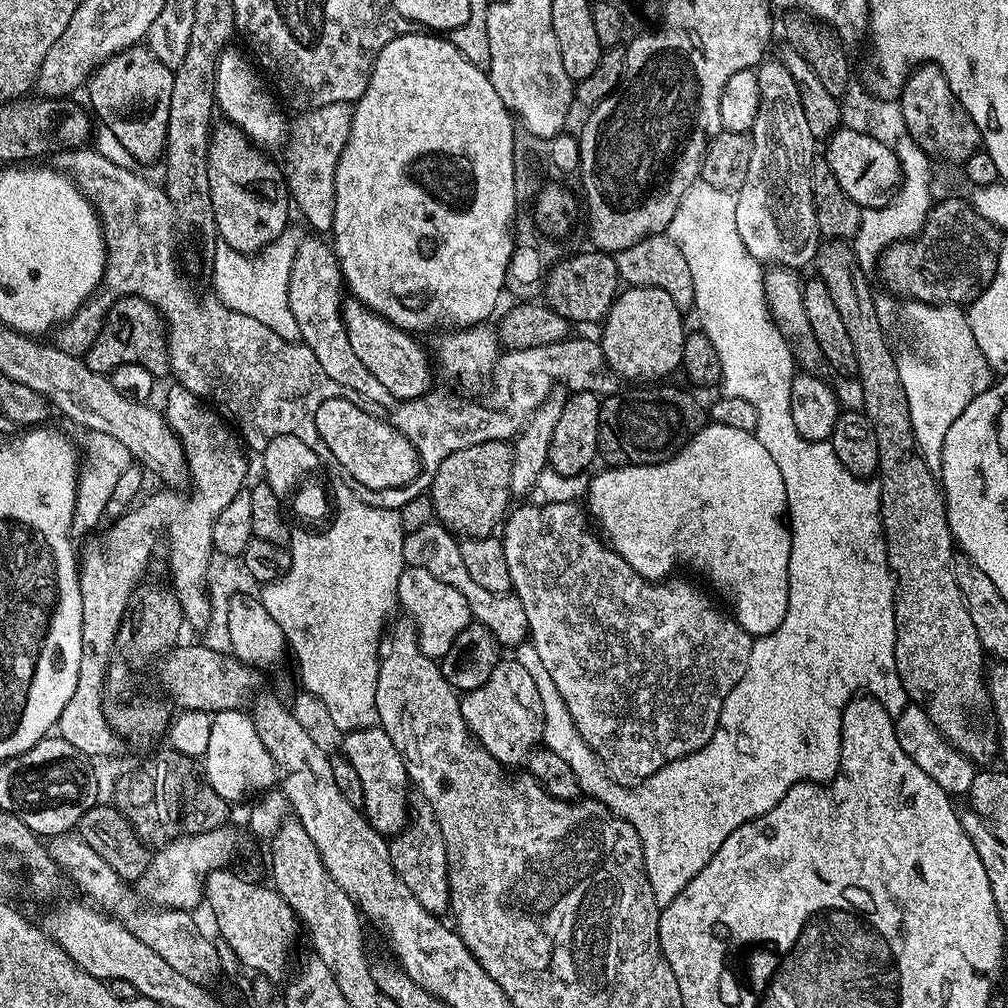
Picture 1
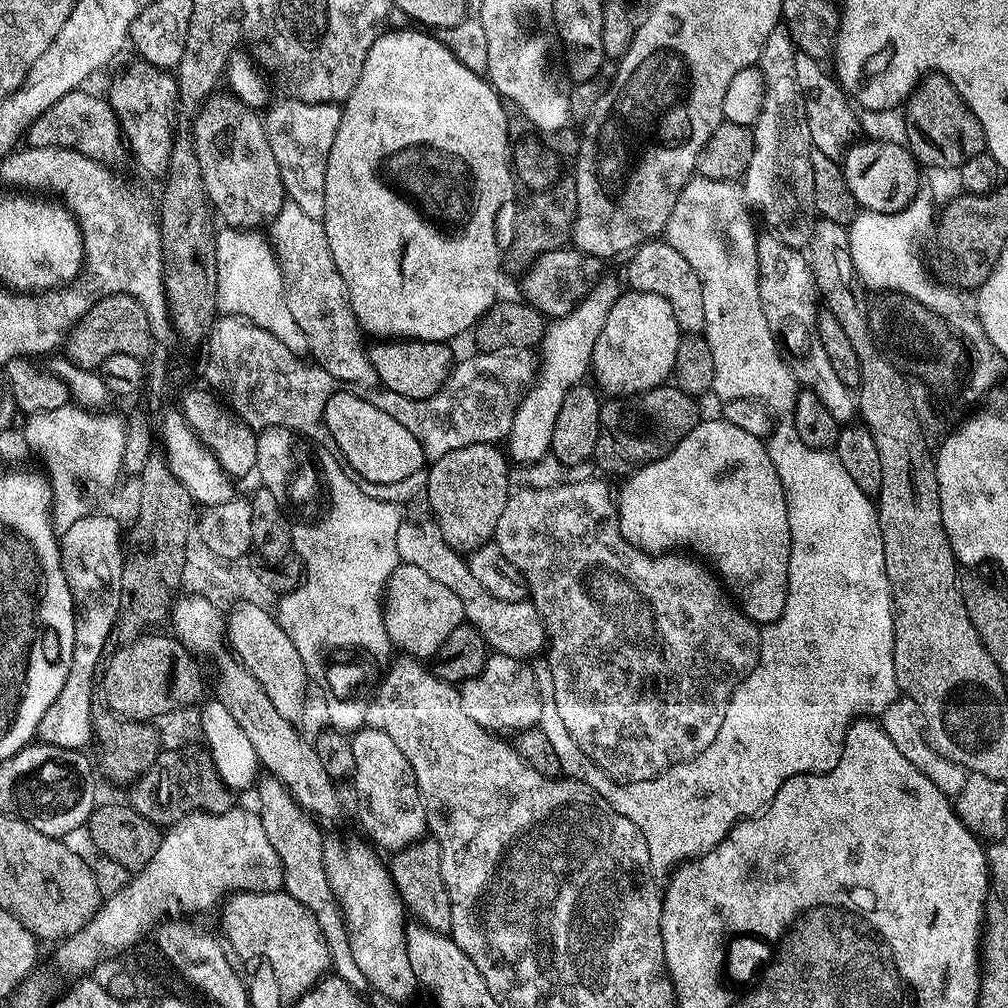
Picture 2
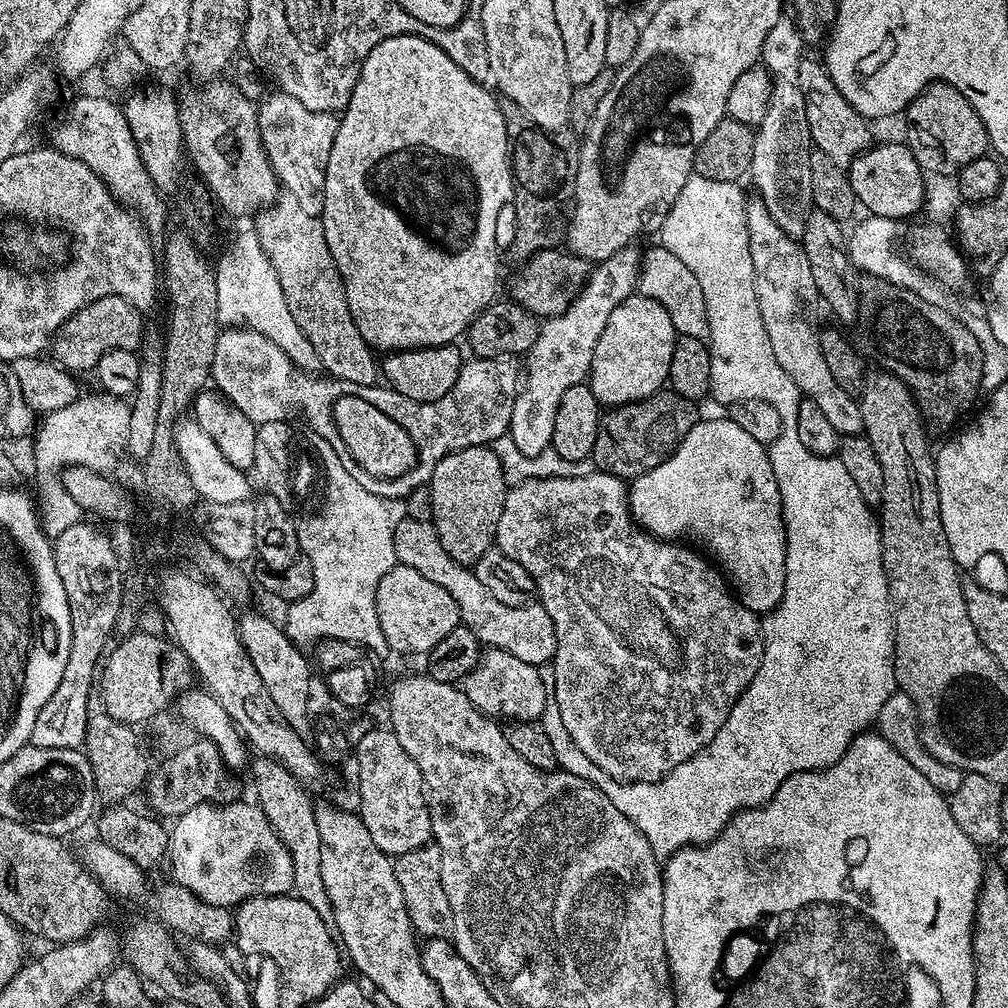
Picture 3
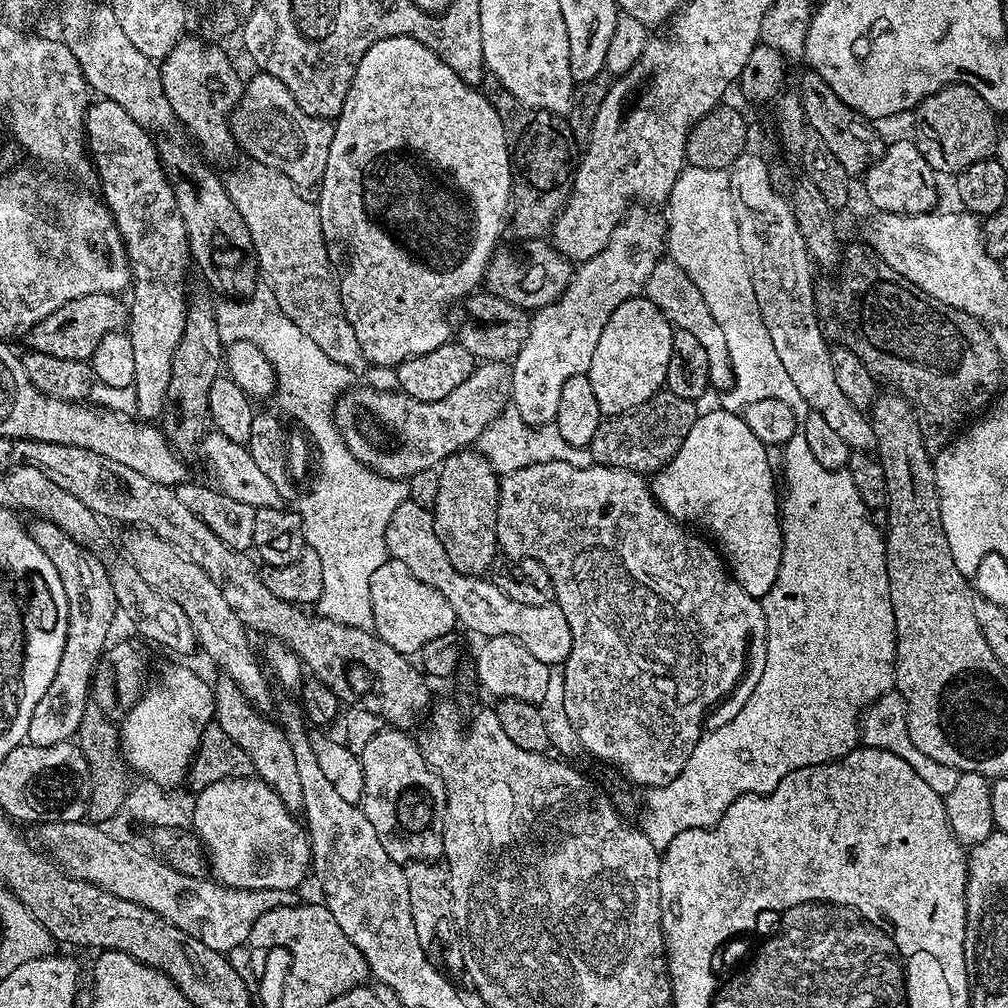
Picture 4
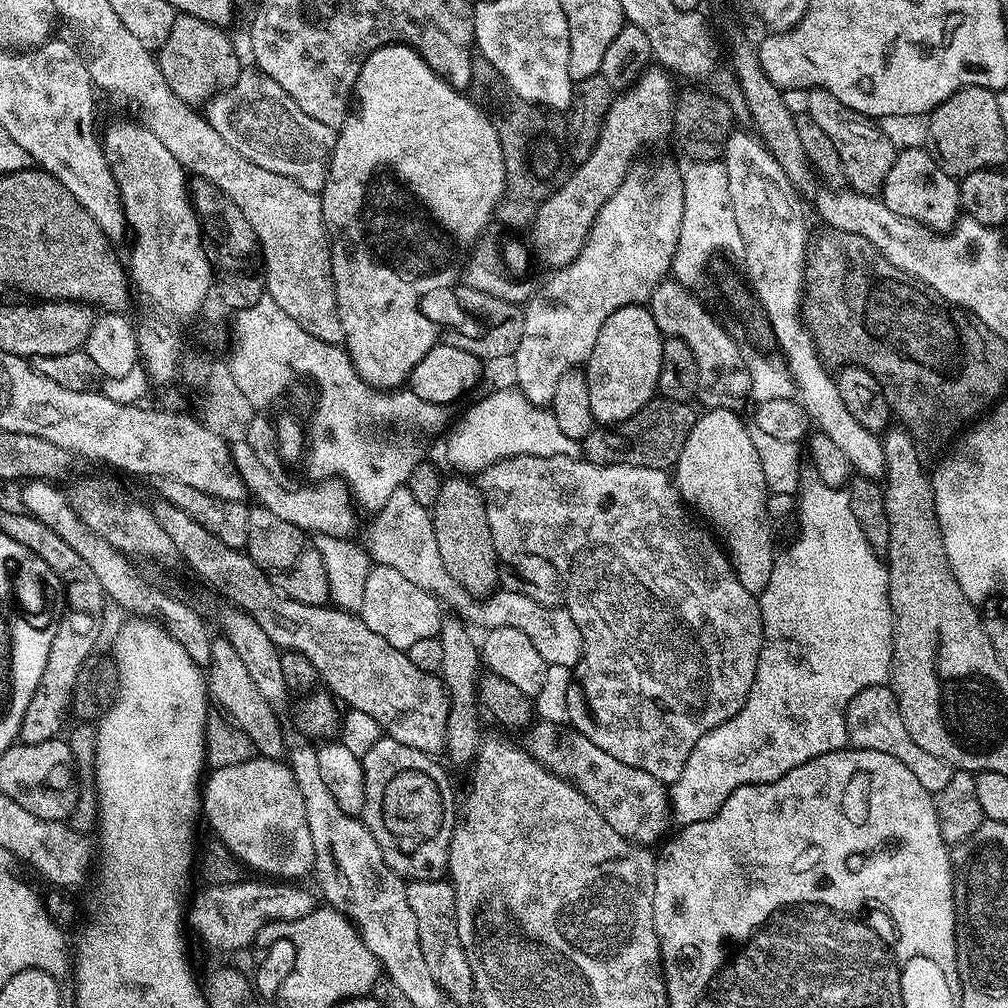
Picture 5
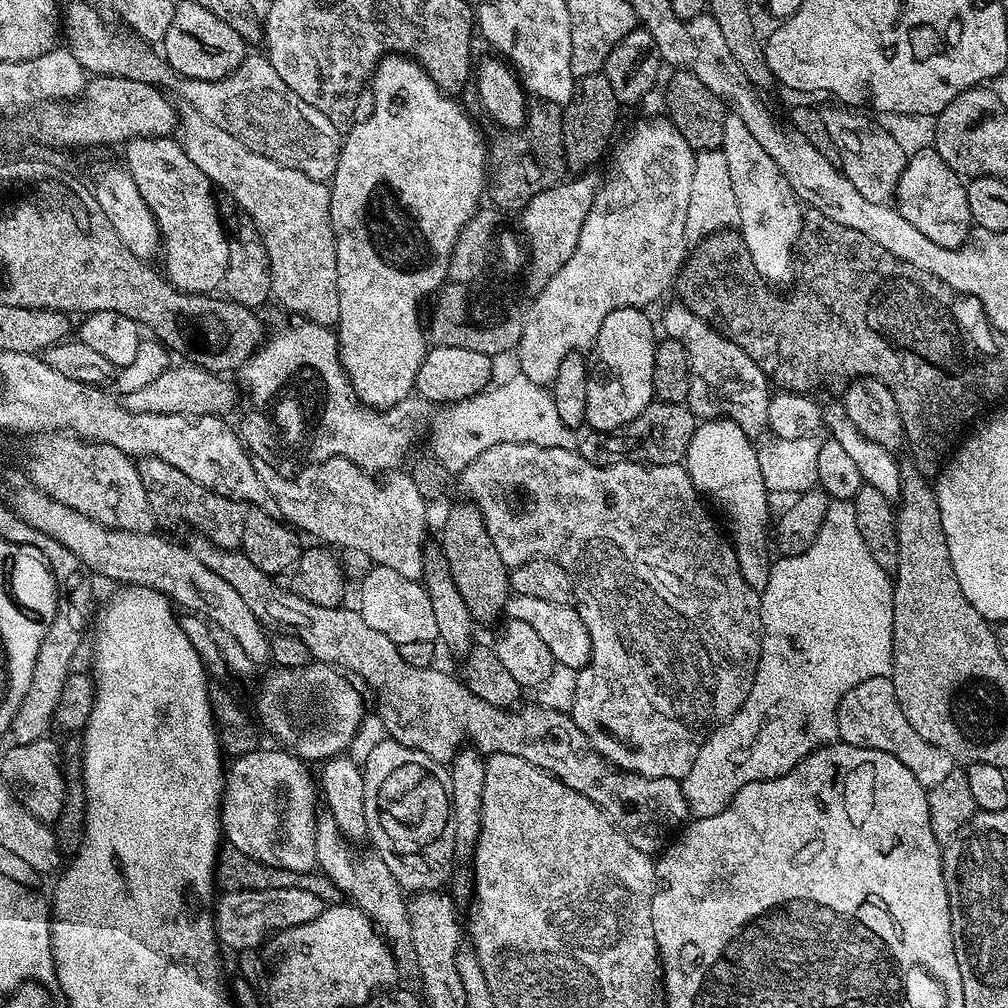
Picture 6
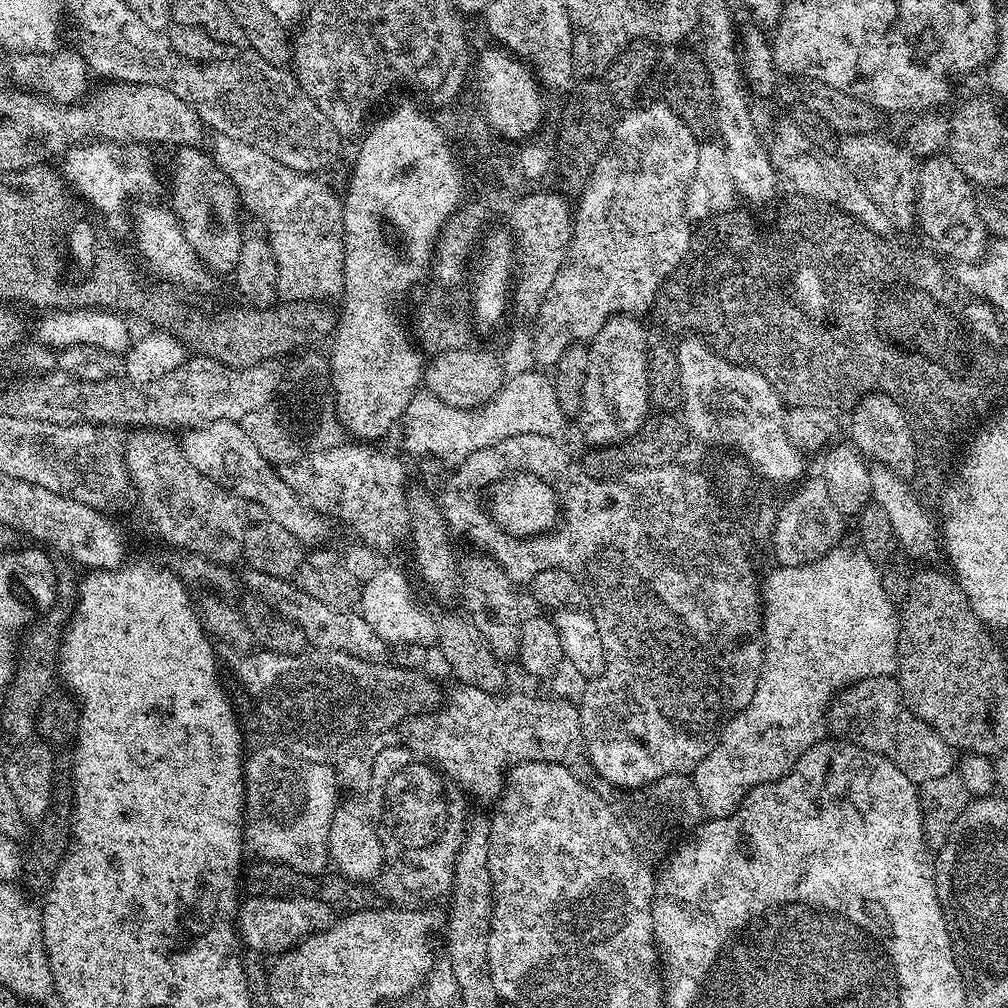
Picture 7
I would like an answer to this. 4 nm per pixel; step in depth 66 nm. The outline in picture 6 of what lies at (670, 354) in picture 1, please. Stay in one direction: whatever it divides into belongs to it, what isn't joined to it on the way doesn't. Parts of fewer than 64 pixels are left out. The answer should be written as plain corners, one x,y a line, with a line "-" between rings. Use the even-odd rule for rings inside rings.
623,308
622,310
610,310
610,314
602,318
602,330
598,330
596,340
590,349
590,355
587,357
586,424
591,431
618,432
634,418
641,416
648,404
653,403
654,350
658,332
654,327
653,317
651,320
648,314
643,308

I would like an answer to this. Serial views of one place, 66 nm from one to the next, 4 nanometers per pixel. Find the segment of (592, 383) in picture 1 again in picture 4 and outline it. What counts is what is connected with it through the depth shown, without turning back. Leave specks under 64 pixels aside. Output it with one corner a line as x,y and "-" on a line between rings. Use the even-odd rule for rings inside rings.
484,362
477,365
477,368
471,372
470,377
466,378
453,393
446,395
437,403
418,402
398,390
392,392
374,388
359,388
359,386
349,388
341,394
339,401
342,404
349,404
350,407
356,410
365,409
398,435
400,446
397,446
394,451
394,457
392,457
394,464
391,471
396,478
406,480
416,473
431,471
439,467
450,455
479,441
486,426
494,418
500,416
501,412
505,411
510,398
510,391
511,371
509,367
500,362

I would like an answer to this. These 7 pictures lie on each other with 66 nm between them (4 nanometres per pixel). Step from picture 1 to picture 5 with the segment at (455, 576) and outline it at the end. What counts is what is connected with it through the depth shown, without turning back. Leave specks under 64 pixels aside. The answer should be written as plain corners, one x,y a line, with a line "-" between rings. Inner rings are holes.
407,486
394,490
385,505
380,507
368,524
368,540
366,547
369,557
376,564
390,566
390,570
398,570
414,586
422,586
430,595
435,596
441,605
448,604
457,617
463,618
469,625
477,624
480,630
510,626
514,630
522,630
530,642
538,649
538,654
549,666
556,670
575,669
582,655
582,634
570,618
567,608
563,606
548,607
532,601
524,594
497,590
490,596
477,598
470,596
454,578
450,578
450,570
442,566
442,558
438,554
438,538
434,534
432,513
418,498
414,498

